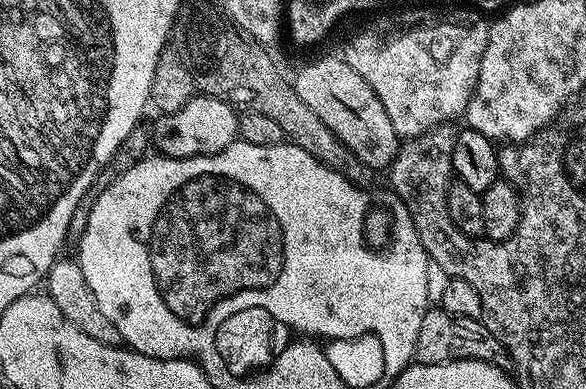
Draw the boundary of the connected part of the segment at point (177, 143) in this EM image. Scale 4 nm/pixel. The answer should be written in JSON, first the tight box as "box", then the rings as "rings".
{"box":[153,94,239,159],"rings":[[[196,94],[177,113],[159,117],[153,126],[153,143],[158,154],[174,159],[192,159],[198,155],[215,155],[236,142],[239,136],[239,115],[236,108],[223,99]]]}

